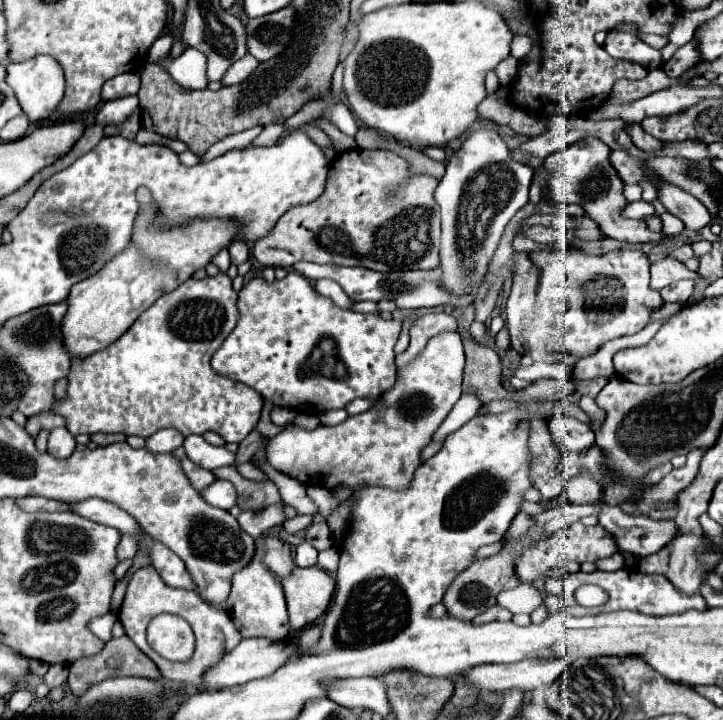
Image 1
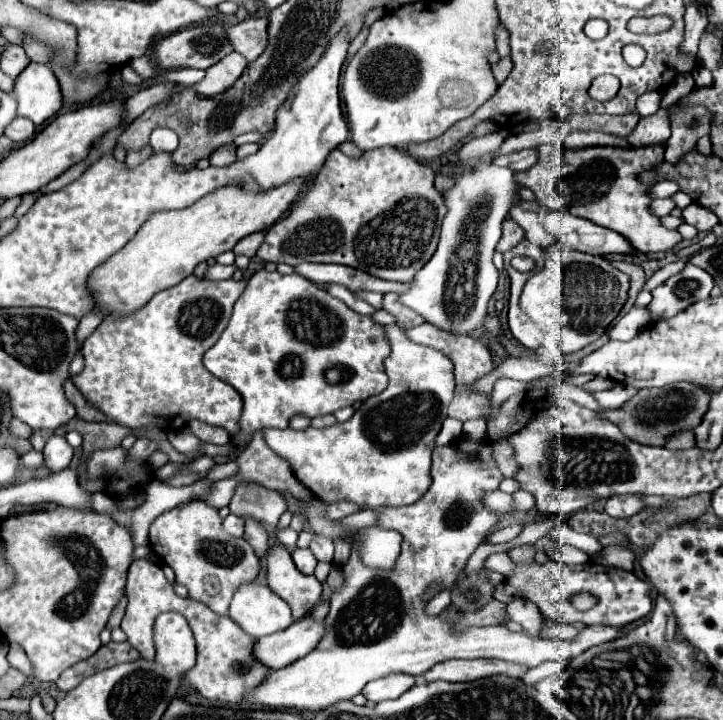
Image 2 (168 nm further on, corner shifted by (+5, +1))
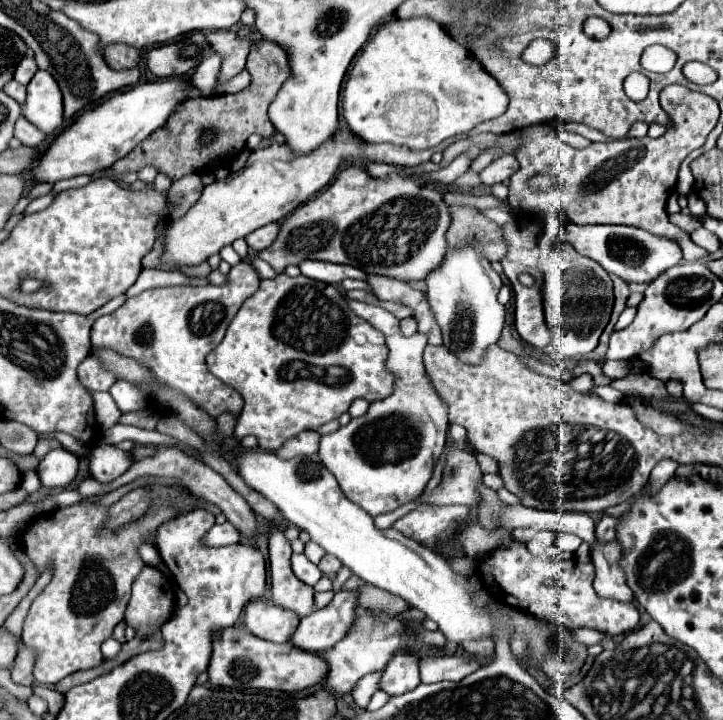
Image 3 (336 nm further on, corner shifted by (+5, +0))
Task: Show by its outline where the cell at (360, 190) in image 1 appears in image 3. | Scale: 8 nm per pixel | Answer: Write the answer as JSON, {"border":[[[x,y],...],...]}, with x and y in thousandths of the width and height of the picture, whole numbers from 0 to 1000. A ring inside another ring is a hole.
{"border":[[[481,228],[467,236],[462,253],[454,261],[437,269],[437,275],[429,275],[423,283],[412,286],[387,311],[387,322],[376,342],[362,347],[357,356],[368,361],[385,381],[393,378],[396,369],[415,367],[418,361],[448,361],[503,372],[506,381],[537,383],[556,392],[584,389],[595,375],[600,375],[600,369],[611,364],[617,353],[617,319],[622,317],[622,308],[620,286],[606,264],[575,256],[559,239],[545,239],[534,247],[515,247],[503,233]]]}

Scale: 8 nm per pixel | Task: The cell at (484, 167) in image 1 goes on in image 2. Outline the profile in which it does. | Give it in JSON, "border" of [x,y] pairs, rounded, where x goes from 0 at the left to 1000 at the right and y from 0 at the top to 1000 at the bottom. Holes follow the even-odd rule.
{"border":[[[664,226],[631,246],[631,257],[614,268],[620,299],[611,310],[606,346],[575,379],[567,401],[553,413],[562,426],[573,429],[592,449],[617,463],[650,465],[669,454],[675,418],[689,399],[689,376],[680,365],[680,354],[694,326],[694,307],[703,301],[714,276],[714,263],[711,238],[686,232],[683,226]]]}

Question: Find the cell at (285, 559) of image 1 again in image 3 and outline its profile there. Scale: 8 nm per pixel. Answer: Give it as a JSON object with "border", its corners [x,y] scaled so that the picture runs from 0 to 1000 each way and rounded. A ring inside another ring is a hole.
{"border":[[[219,622],[216,625],[216,631],[210,633],[210,636],[199,636],[199,639],[191,639],[174,658],[169,658],[166,664],[160,664],[155,671],[142,674],[130,667],[129,664],[119,664],[113,667],[107,675],[108,683],[116,689],[116,693],[130,689],[130,688],[142,688],[155,681],[160,681],[160,678],[166,678],[166,675],[172,675],[172,672],[180,672],[180,669],[185,669],[188,664],[194,664],[194,661],[202,661],[202,658],[213,658],[213,661],[241,661],[241,664],[249,664],[252,667],[252,672],[263,681],[263,683],[268,683],[271,689],[277,689],[277,692],[282,692],[285,697],[290,697],[290,700],[296,700],[296,703],[302,703],[304,708],[307,708],[307,714],[313,717],[313,722],[315,725],[321,725],[326,733],[329,733],[329,739],[335,742],[335,744],[340,744],[340,747],[351,747],[354,744],[354,736],[357,736],[357,722],[354,722],[354,714],[349,711],[349,706],[343,703],[343,697],[332,689],[332,686],[326,686],[321,678],[318,678],[318,672],[302,658],[302,656],[296,656],[290,647],[285,647],[282,642],[274,642],[271,636],[266,636],[266,633],[260,633],[257,628],[252,628],[249,622]]]}

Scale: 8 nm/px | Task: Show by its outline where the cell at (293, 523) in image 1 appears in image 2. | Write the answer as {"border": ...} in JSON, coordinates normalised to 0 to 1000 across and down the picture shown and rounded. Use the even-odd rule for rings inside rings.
{"border":[[[398,732],[398,735],[387,735],[382,743],[385,743],[385,751],[387,751],[387,754],[390,754],[396,763],[401,763],[401,765],[404,765],[404,763],[409,760],[412,740],[409,740],[409,738],[404,738],[401,732]]]}

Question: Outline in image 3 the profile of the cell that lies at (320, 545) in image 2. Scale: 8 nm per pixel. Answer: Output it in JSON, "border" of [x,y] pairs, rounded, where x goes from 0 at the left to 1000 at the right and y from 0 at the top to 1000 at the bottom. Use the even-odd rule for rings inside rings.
{"border":[[[451,769],[451,772],[443,778],[443,783],[440,783],[440,789],[445,792],[445,797],[465,797],[470,786],[473,786],[473,783],[467,781],[467,775],[462,775],[462,772],[456,772],[456,769]]]}

